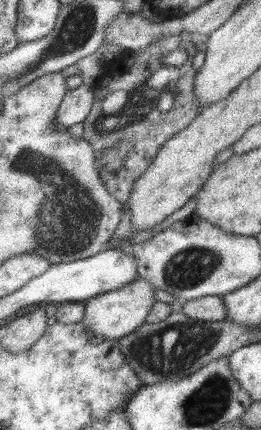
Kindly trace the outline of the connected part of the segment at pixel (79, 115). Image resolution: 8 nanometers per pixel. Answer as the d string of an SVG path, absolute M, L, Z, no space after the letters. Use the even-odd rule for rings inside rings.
M84 84L76 89L67 90L59 107L56 108L55 122L64 129L74 123L83 122L93 104L94 95L94 88Z

